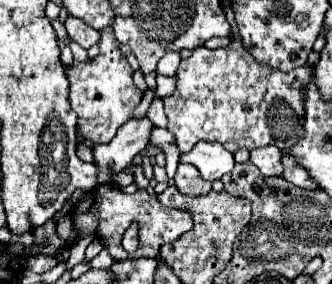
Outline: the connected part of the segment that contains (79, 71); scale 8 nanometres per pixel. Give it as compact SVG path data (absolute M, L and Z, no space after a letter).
M112 29L100 33L100 55L88 61L72 61L66 67L70 103L78 115L78 133L92 143L106 143L118 129L118 103L140 103L142 91L132 83L132 67L118 49Z

